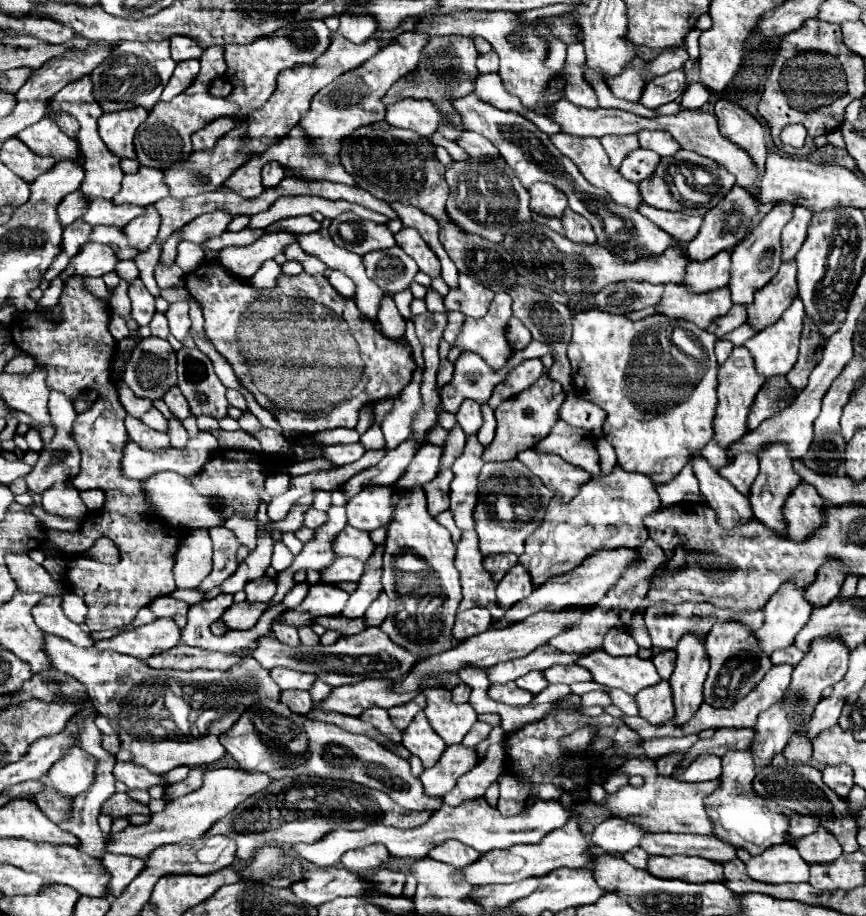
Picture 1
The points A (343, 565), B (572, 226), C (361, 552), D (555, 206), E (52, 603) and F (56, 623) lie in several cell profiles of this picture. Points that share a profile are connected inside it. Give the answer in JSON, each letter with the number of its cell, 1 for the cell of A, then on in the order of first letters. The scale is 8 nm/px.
{"A":1,"B":2,"C":3,"D":4,"E":5,"F":5}

